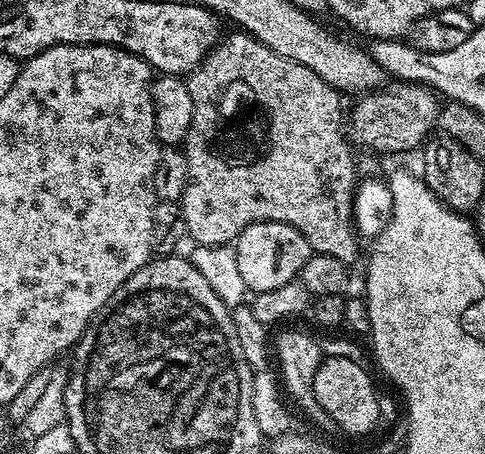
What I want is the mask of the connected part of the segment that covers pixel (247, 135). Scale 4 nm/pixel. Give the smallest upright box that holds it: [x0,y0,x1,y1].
[180,32,360,263]

